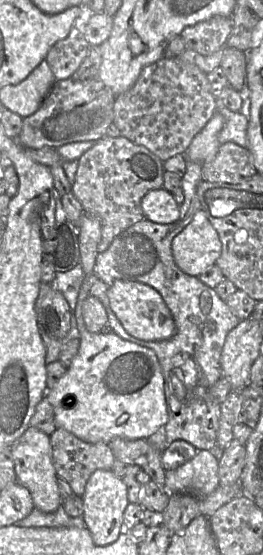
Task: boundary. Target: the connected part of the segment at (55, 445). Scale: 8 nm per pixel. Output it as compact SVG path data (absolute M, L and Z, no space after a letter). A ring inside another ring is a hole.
M57 427L51 434L53 464L57 476L82 497L86 483L98 469L112 470L115 456L105 443L89 443Z

